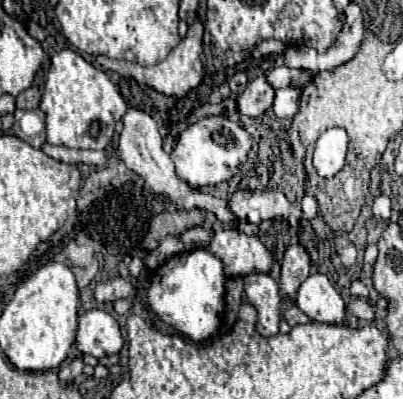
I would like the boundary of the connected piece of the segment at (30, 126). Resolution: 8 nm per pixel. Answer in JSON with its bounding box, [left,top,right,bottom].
[16,109,46,137]

